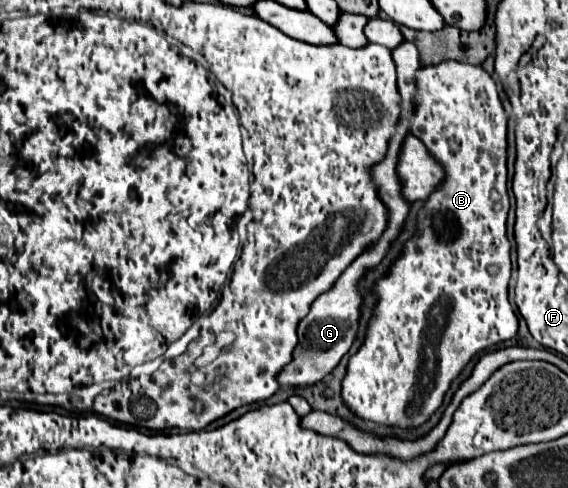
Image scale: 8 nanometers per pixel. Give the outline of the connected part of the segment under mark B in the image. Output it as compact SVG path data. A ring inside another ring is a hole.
M454 60L442 62L438 66L426 66L422 70L418 70L418 92L416 92L416 114L414 114L414 122L412 122L412 134L416 138L420 138L426 148L430 150L430 154L444 166L446 178L444 182L438 186L438 190L426 200L424 210L420 210L418 214L418 234L406 242L404 254L394 262L390 274L376 282L374 290L378 294L378 304L374 308L374 316L368 324L368 334L366 340L362 344L362 348L350 356L348 362L348 372L346 378L342 382L342 398L348 404L348 408L358 414L364 420L376 422L376 424L384 424L384 426L420 426L422 422L426 422L430 418L430 414L442 404L442 398L446 394L446 390L450 388L452 380L460 374L460 370L470 362L470 358L498 342L510 340L516 336L518 332L518 318L508 302L508 282L510 282L510 242L506 238L506 216L508 216L508 190L506 190L506 152L508 152L508 138L506 138L506 122L508 122L508 114L500 102L498 90L496 90L496 82L490 78L490 74L482 68L482 66L472 66L472 64L460 64Z

